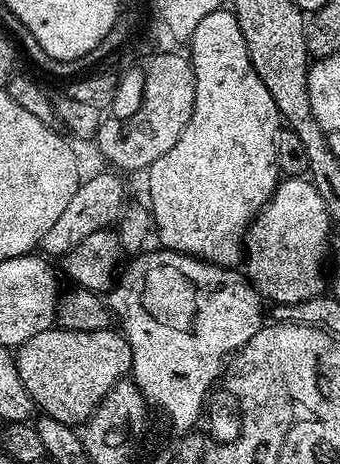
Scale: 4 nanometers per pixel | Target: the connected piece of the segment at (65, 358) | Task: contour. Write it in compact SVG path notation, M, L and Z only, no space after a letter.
M54 328L39 332L39 336L31 336L23 345L16 347L17 371L19 380L23 380L23 388L31 396L34 407L44 417L59 420L59 424L67 424L74 428L84 427L85 421L92 416L95 408L113 390L116 382L122 381L132 371L133 357L131 344L127 344L124 334L110 328L99 331L71 331Z

